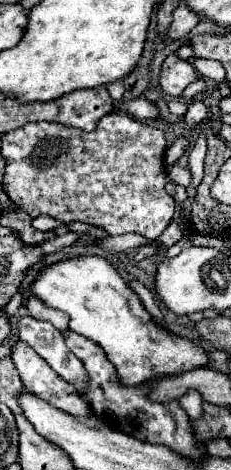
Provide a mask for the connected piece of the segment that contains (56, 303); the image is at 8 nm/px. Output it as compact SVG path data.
M81 255L47 265L31 283L31 293L39 297L43 305L67 313L69 329L95 341L117 367L119 379L127 385L139 385L153 377L205 367L209 361L207 353L197 343L159 329L139 297L103 257Z

